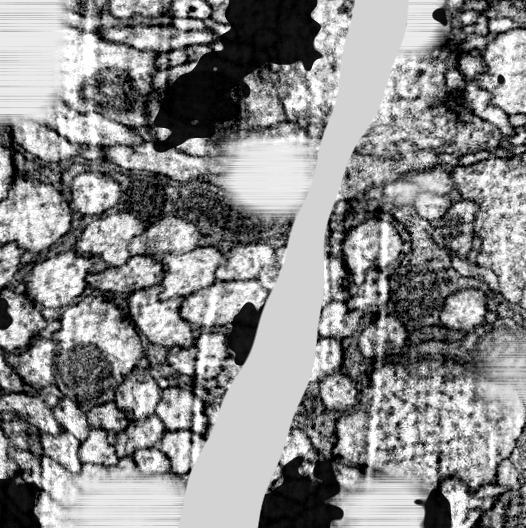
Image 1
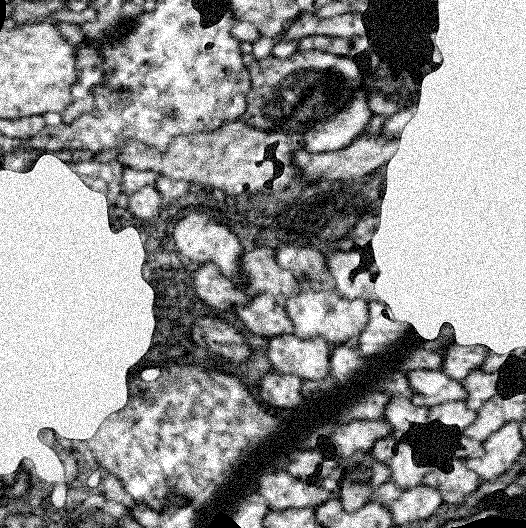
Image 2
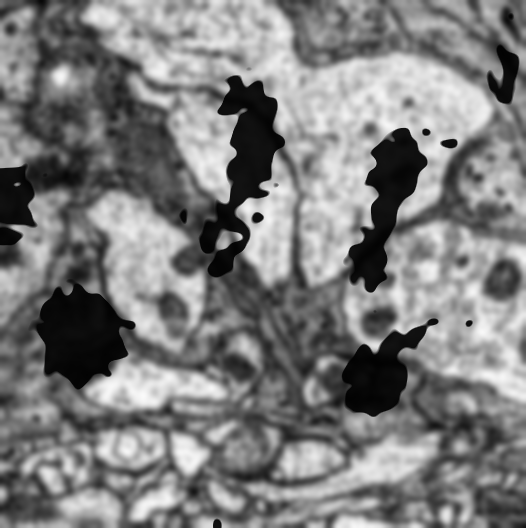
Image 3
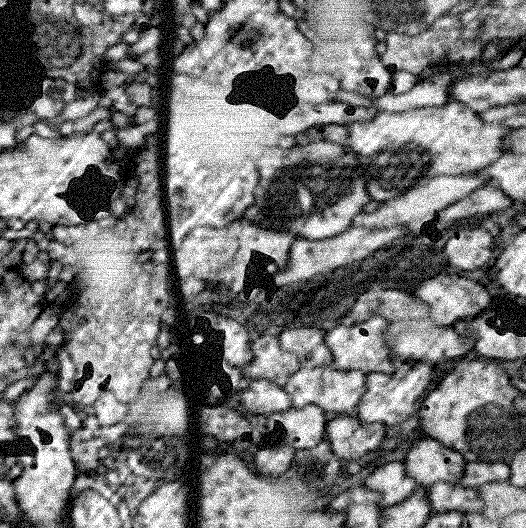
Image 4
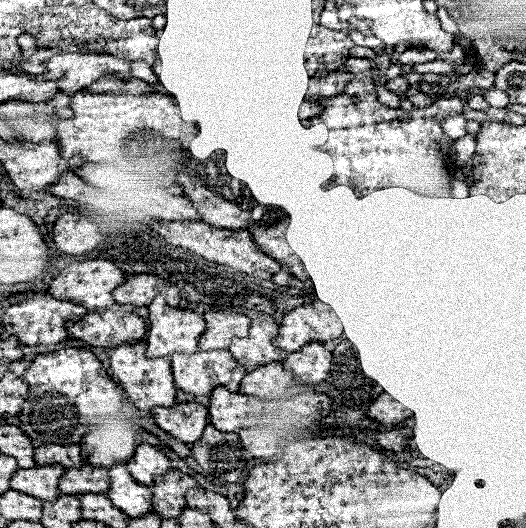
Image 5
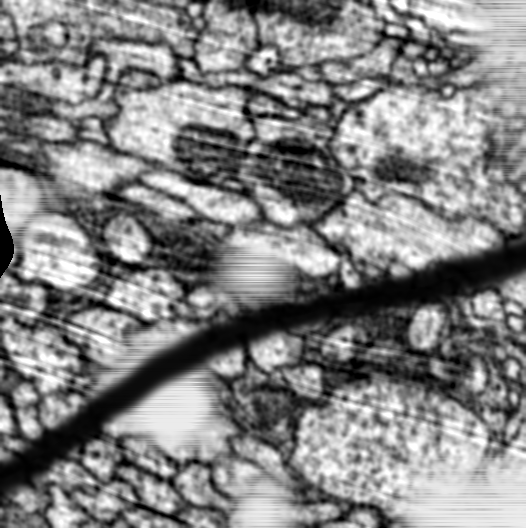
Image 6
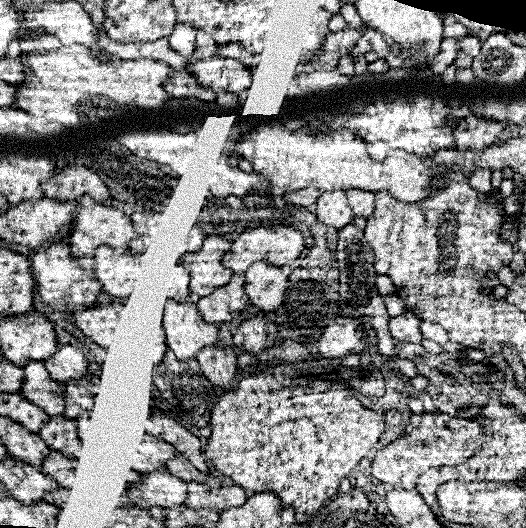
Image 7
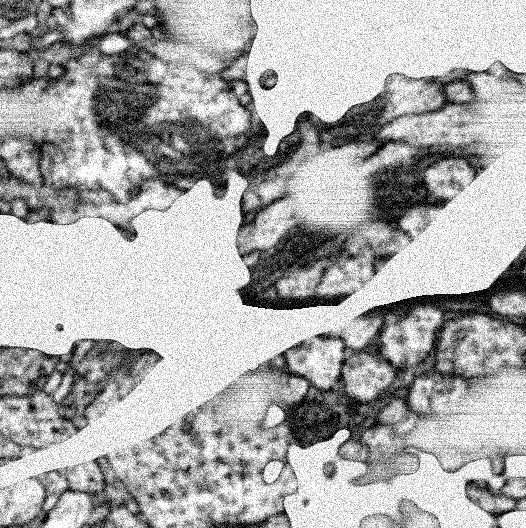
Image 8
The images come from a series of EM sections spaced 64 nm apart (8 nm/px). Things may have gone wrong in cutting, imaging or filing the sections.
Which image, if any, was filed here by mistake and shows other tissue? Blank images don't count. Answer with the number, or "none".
3

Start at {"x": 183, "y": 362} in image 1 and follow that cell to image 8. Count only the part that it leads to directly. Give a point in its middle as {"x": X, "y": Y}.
{"x": 365, "y": 376}

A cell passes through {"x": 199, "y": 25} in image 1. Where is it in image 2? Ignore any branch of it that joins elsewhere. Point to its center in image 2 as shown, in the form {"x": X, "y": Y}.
{"x": 335, "y": 8}

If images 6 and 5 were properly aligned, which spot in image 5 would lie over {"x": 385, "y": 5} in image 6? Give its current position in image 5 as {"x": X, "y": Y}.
{"x": 350, "y": 26}

